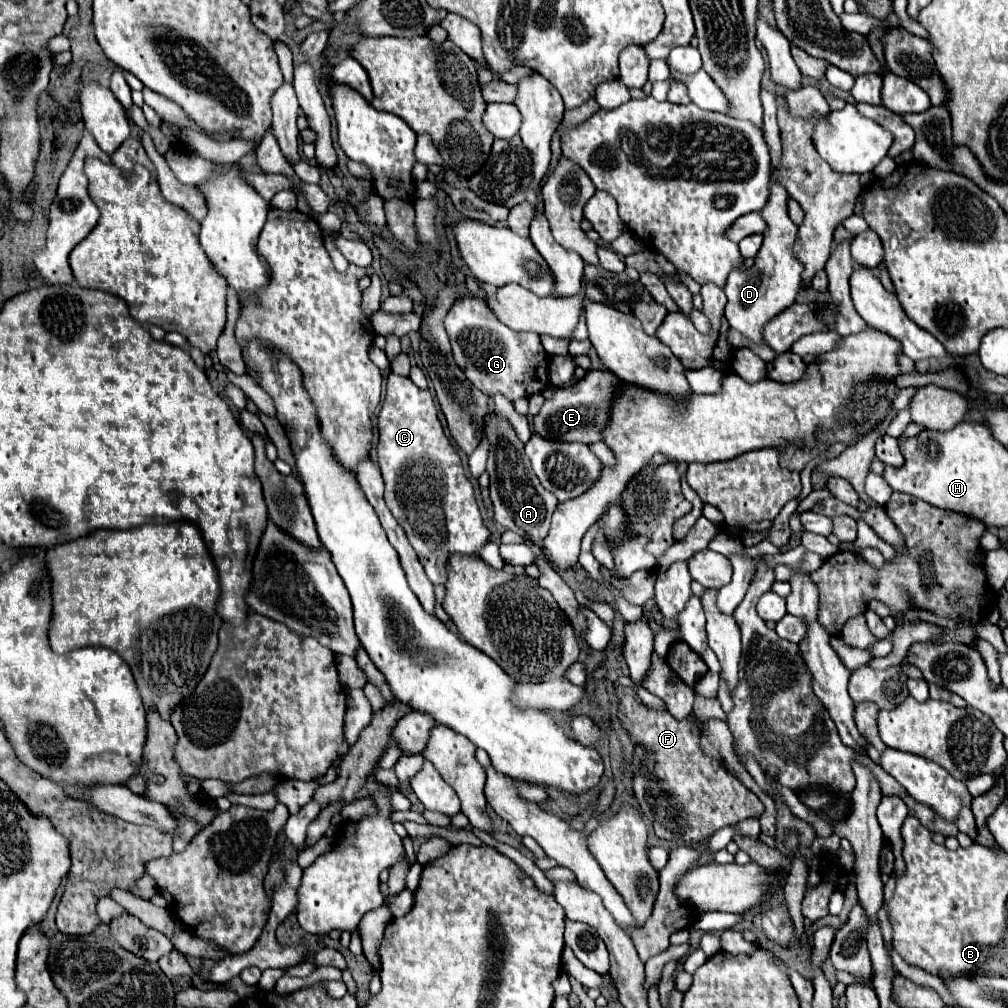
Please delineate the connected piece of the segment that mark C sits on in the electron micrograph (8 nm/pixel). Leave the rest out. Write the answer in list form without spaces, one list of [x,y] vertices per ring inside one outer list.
[[[389,373],[385,401],[377,415],[377,429],[377,457],[385,479],[385,503],[405,529],[431,583],[445,585],[449,555],[479,555],[479,549],[491,535],[483,525],[459,453],[443,433],[431,393],[419,389],[409,377]]]

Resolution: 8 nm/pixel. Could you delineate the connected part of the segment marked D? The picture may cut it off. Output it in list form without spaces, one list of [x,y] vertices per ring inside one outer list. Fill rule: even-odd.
[[[767,89],[761,91],[761,101],[765,109],[765,141],[769,143],[769,155],[771,155],[771,177],[769,177],[769,203],[759,211],[759,215],[765,219],[765,233],[763,233],[763,245],[755,257],[755,265],[745,269],[745,271],[731,271],[727,285],[725,285],[725,295],[727,295],[727,307],[725,307],[725,319],[733,329],[743,333],[747,339],[753,343],[763,343],[761,341],[761,329],[765,323],[775,317],[777,313],[785,311],[789,305],[795,303],[799,291],[801,291],[801,273],[803,267],[797,261],[797,257],[791,253],[791,247],[797,239],[797,225],[789,219],[787,215],[787,201],[789,195],[781,183],[775,179],[775,171],[779,167],[779,157],[781,157],[781,139],[779,139],[779,125],[777,125],[777,101],[775,95],[769,93]]]

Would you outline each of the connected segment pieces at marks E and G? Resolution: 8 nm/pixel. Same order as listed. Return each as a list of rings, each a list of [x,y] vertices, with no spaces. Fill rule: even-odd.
[[[589,371],[579,383],[559,387],[555,395],[543,403],[541,413],[533,417],[535,433],[553,441],[581,441],[587,445],[601,441],[601,431],[605,423],[609,423],[609,399],[613,399],[617,383],[621,383],[621,379],[611,371]]]
[[[467,295],[457,301],[445,317],[445,327],[457,365],[479,391],[485,391],[485,395],[503,395],[515,401],[519,397],[529,399],[547,389],[549,355],[545,353],[539,335],[509,329],[487,309],[483,299]]]

